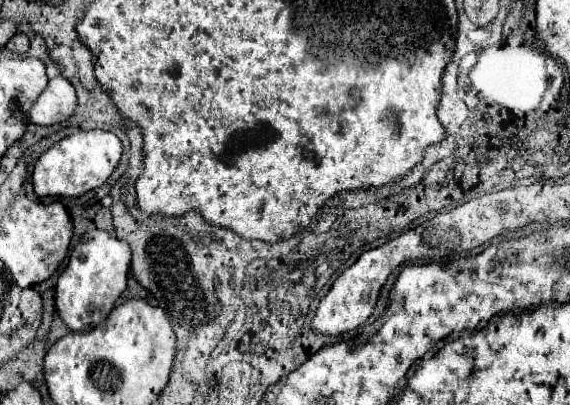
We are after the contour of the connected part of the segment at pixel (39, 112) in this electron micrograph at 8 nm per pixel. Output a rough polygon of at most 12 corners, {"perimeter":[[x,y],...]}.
{"perimeter":[[56,75],[32,103],[28,119],[54,125],[76,107],[74,87]]}

